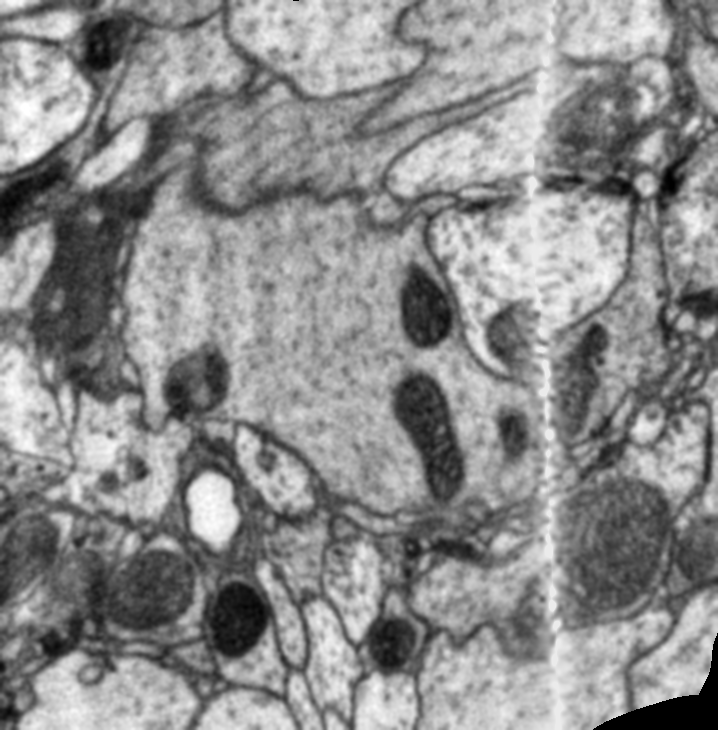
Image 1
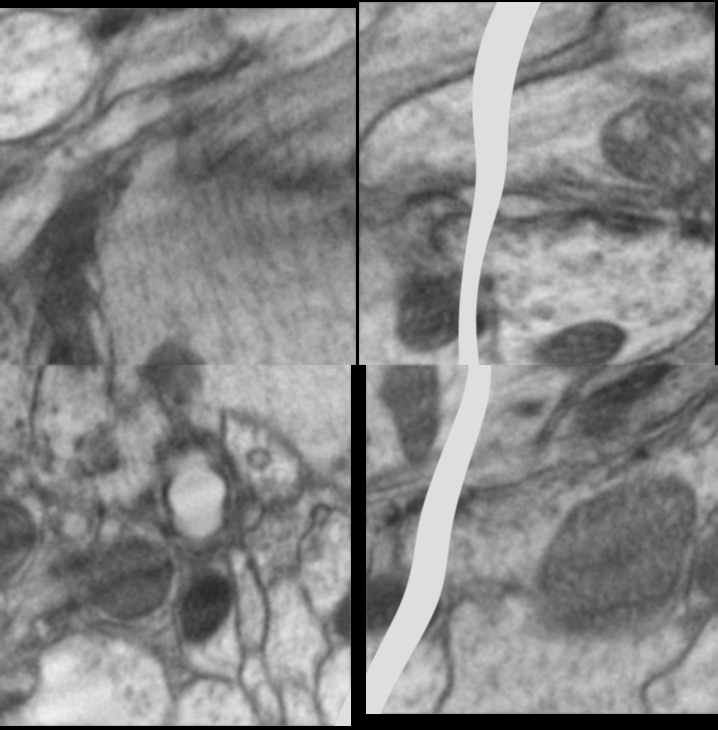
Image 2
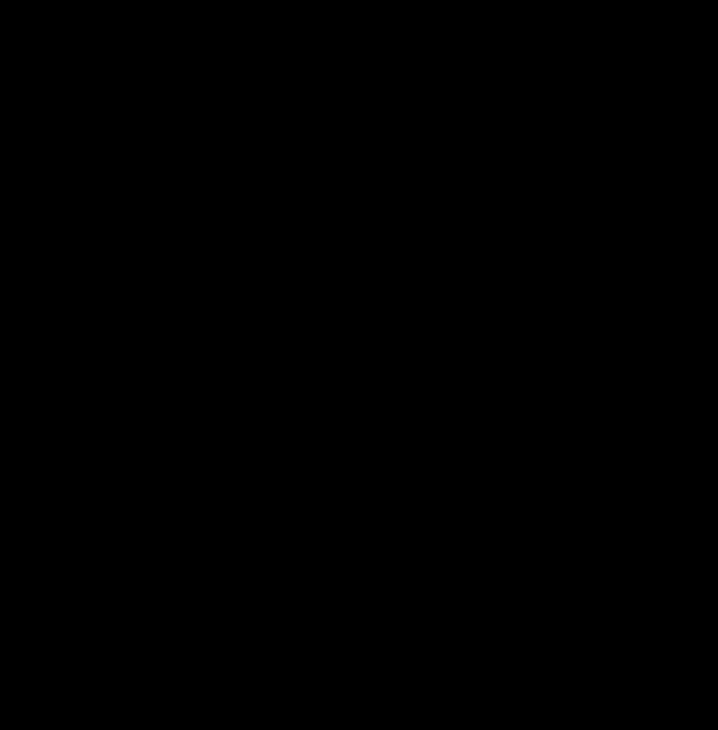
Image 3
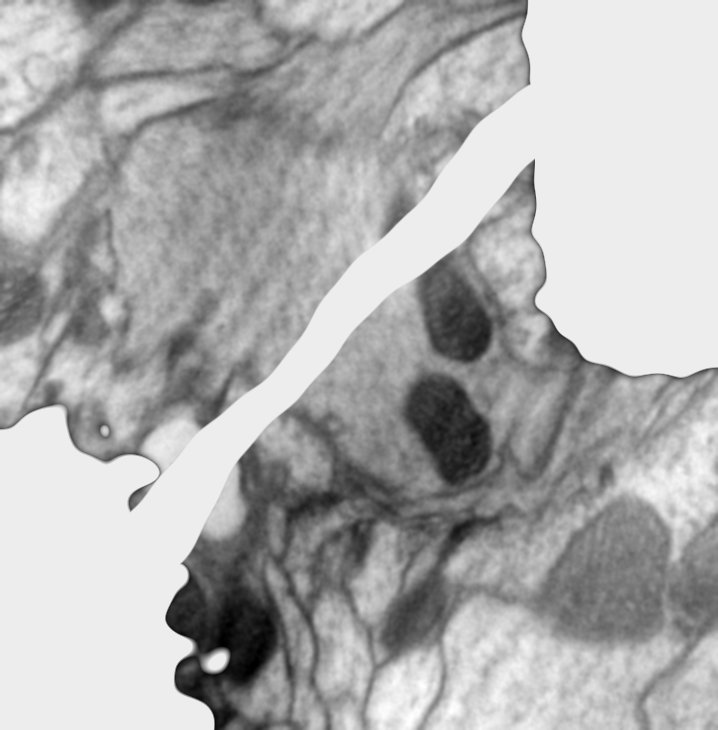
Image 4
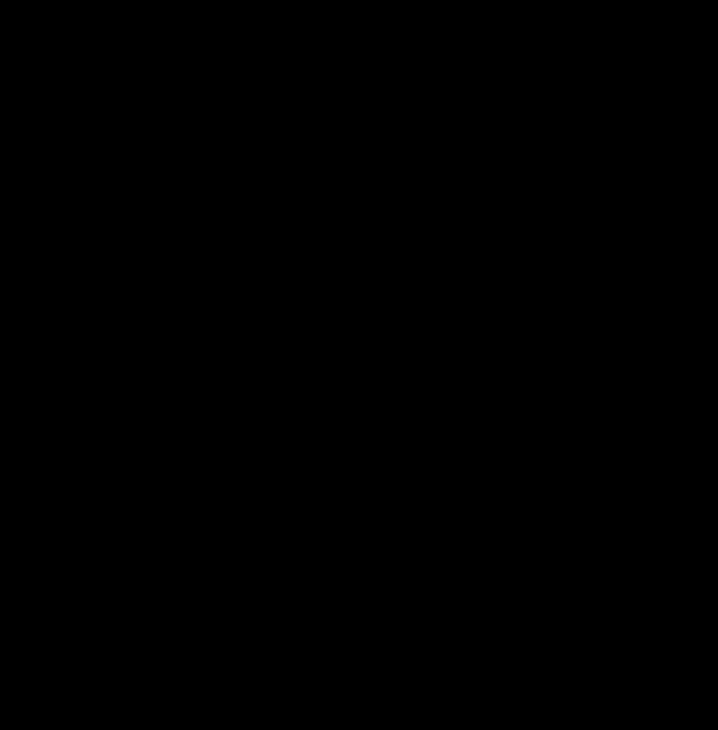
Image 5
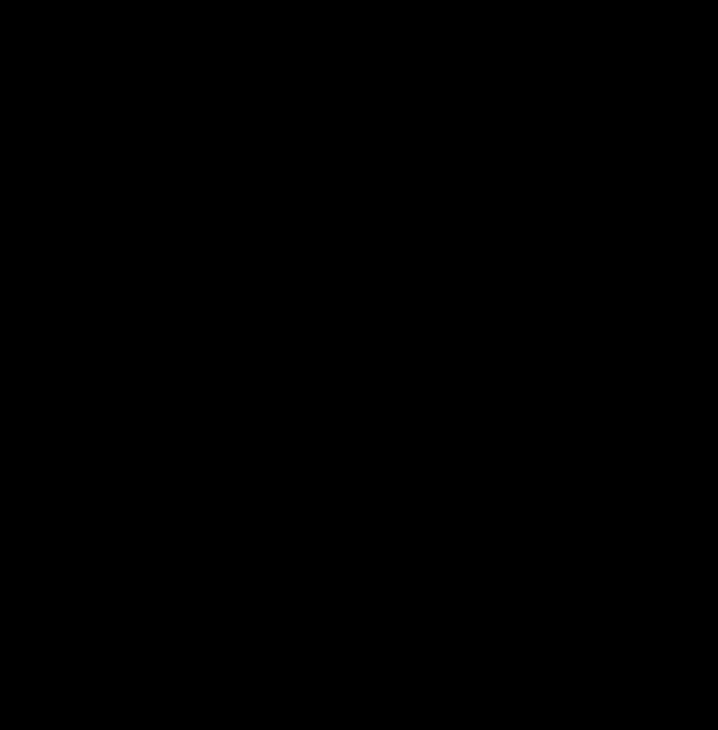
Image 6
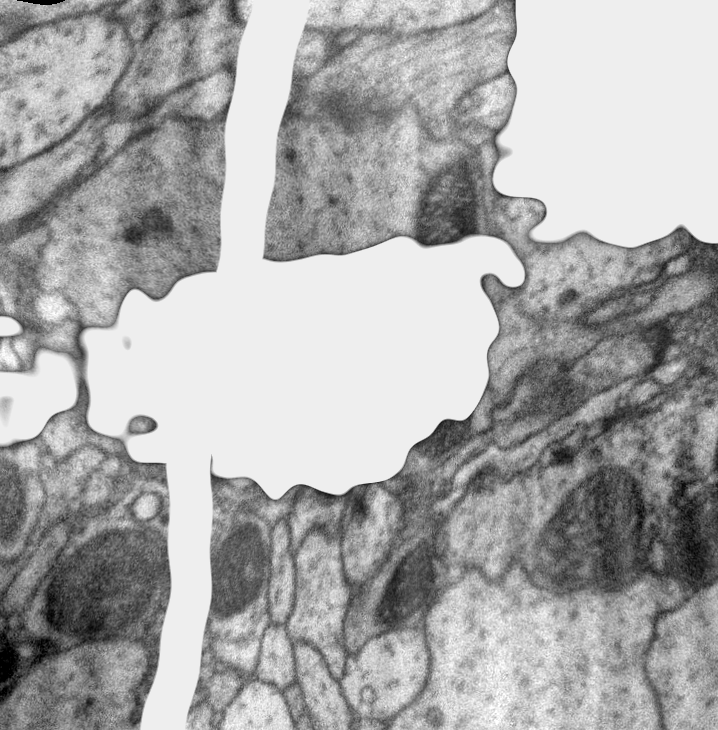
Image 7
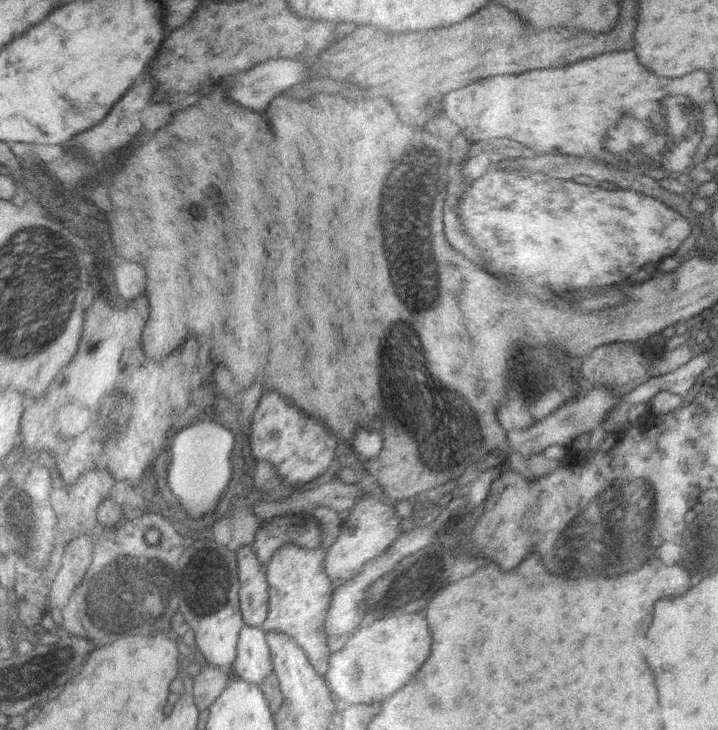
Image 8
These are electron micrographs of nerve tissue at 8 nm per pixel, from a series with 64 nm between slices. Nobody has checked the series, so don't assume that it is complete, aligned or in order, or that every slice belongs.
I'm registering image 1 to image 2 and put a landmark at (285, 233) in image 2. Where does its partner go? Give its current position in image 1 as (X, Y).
(328, 230)

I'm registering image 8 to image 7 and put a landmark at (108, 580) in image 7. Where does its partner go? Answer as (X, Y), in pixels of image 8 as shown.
(134, 591)

